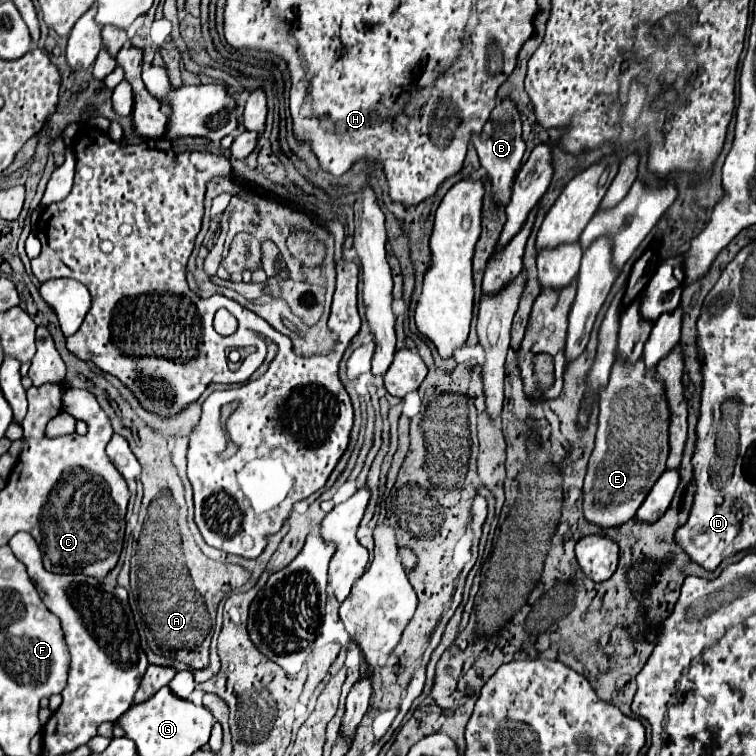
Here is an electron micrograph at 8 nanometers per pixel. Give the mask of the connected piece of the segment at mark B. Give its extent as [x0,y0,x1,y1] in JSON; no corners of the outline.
[472,99,526,207]

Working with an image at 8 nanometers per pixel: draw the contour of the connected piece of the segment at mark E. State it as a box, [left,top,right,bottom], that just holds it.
[584,359,668,529]

